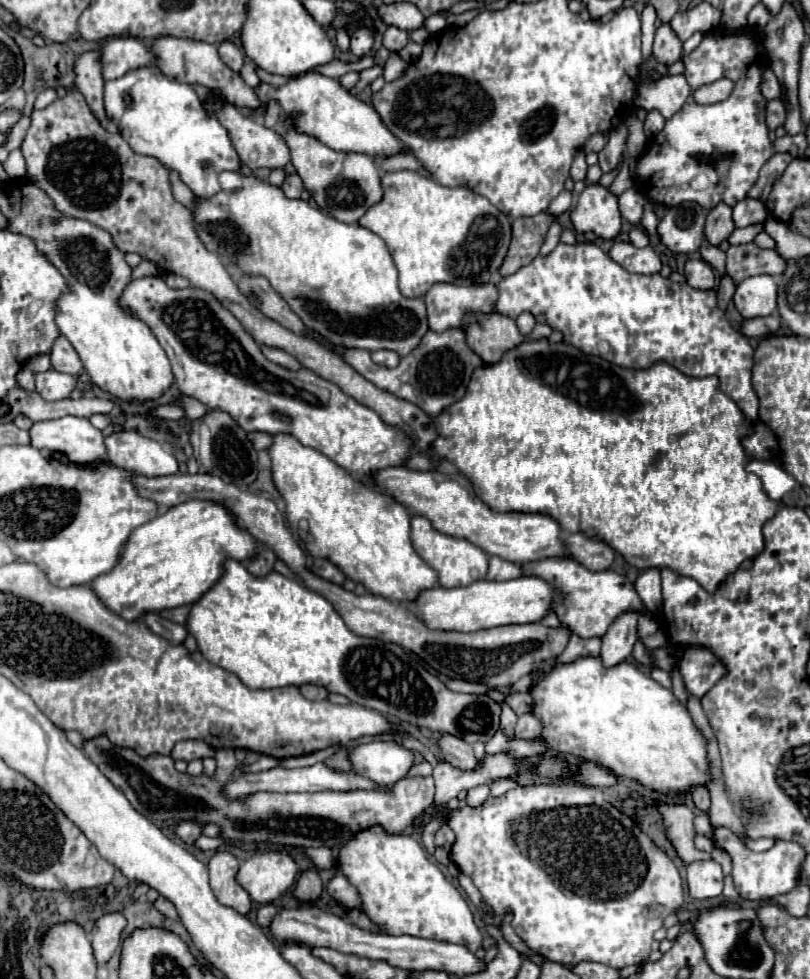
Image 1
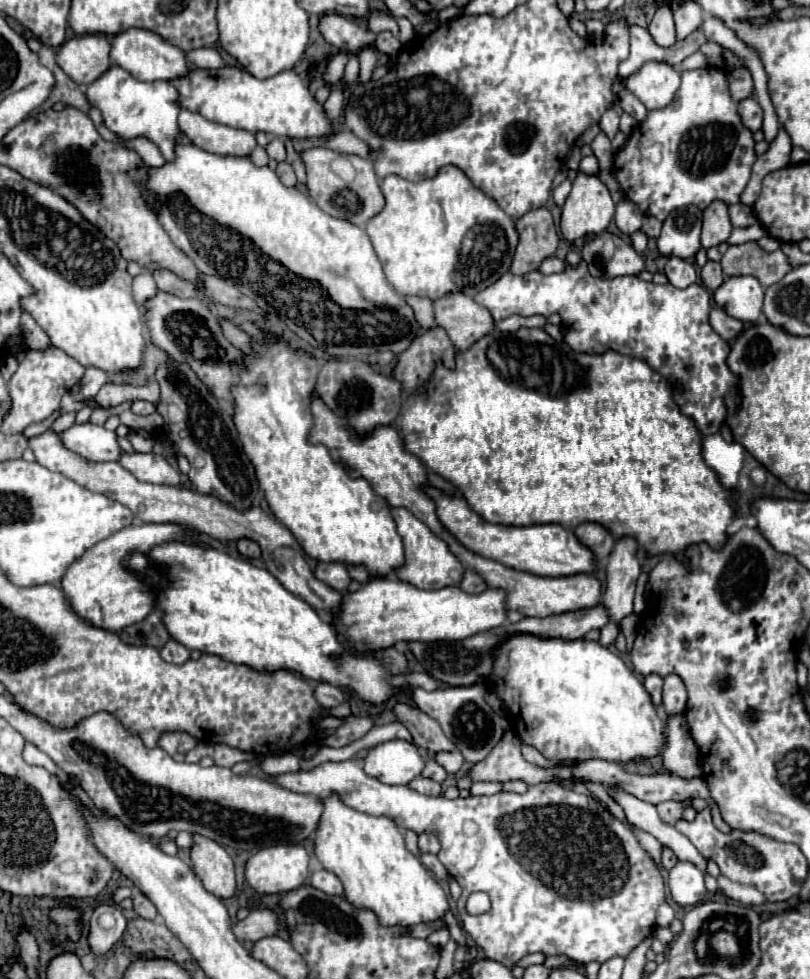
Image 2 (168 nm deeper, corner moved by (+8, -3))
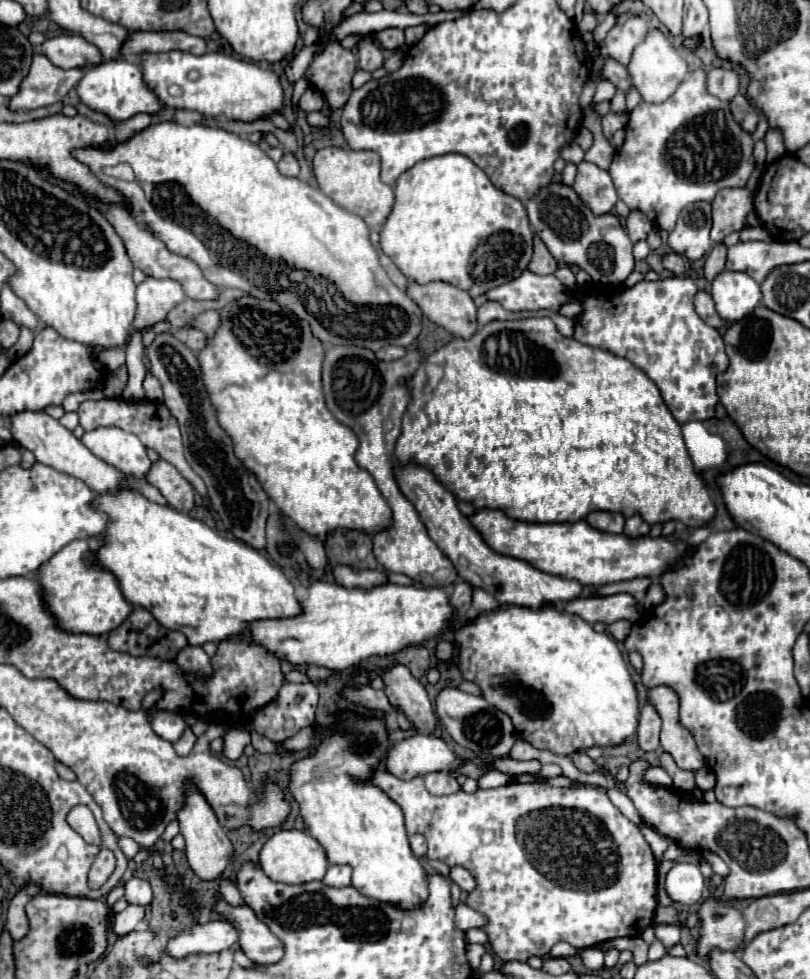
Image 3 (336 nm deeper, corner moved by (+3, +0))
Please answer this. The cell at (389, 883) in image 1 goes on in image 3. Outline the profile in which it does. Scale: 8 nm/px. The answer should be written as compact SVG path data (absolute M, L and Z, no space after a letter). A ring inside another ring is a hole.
M350 711L342 713L340 717L340 729L322 741L314 755L292 765L290 791L300 803L300 815L308 825L310 835L316 837L320 845L324 845L330 865L352 867L352 887L356 887L358 893L364 897L376 897L378 901L396 905L398 909L418 909L428 899L428 875L420 859L410 849L402 809L370 783L374 767L382 763L390 747L388 729L380 719L360 719Z

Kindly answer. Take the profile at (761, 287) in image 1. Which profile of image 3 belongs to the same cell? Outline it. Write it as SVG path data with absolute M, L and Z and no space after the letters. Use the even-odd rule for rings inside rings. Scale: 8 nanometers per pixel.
M722 271L712 283L716 311L726 321L740 321L762 301L762 291L746 273Z

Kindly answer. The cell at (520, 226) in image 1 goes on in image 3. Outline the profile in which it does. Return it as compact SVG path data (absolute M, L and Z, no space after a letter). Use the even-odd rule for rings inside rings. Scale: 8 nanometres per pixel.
M534 235L534 255L532 255L528 269L536 275L550 275L558 269L558 261L552 257L552 253L546 249L546 245L536 235Z

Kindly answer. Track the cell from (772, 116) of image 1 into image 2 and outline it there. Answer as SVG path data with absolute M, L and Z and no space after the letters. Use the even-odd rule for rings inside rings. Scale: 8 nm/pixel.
M753 98L741 100L739 106L737 106L737 112L739 112L741 122L743 122L745 128L749 128L751 132L761 130L761 124L763 124L763 110L761 110L761 106L759 106Z

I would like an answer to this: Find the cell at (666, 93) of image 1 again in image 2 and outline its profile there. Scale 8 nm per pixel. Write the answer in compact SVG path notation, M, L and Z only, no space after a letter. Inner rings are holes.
M645 62L637 72L625 78L625 86L649 108L665 108L681 82L681 74L667 62Z

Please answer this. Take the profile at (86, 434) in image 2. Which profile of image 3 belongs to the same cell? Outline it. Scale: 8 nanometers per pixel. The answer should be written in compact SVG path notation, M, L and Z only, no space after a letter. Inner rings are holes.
M100 427L86 431L80 439L96 457L134 477L144 477L152 461L140 439L116 427Z

